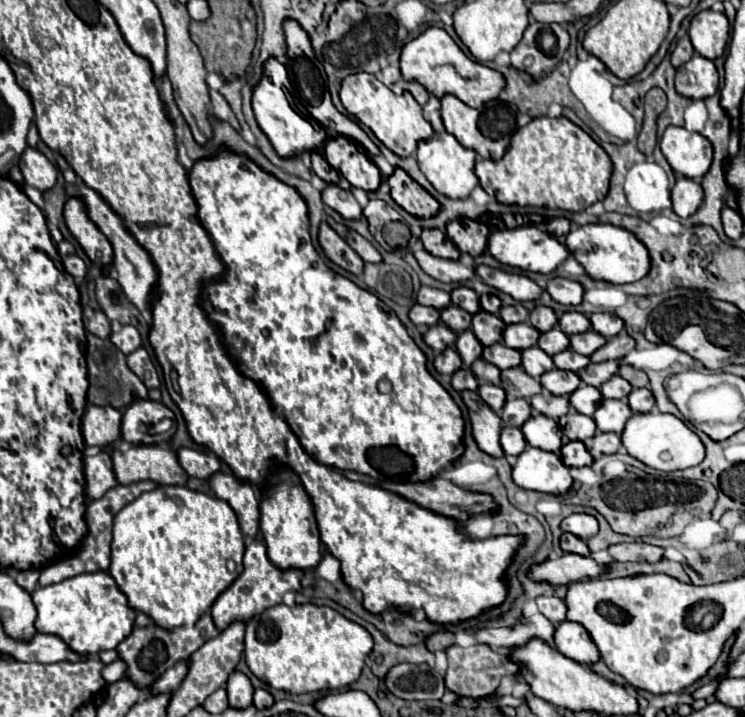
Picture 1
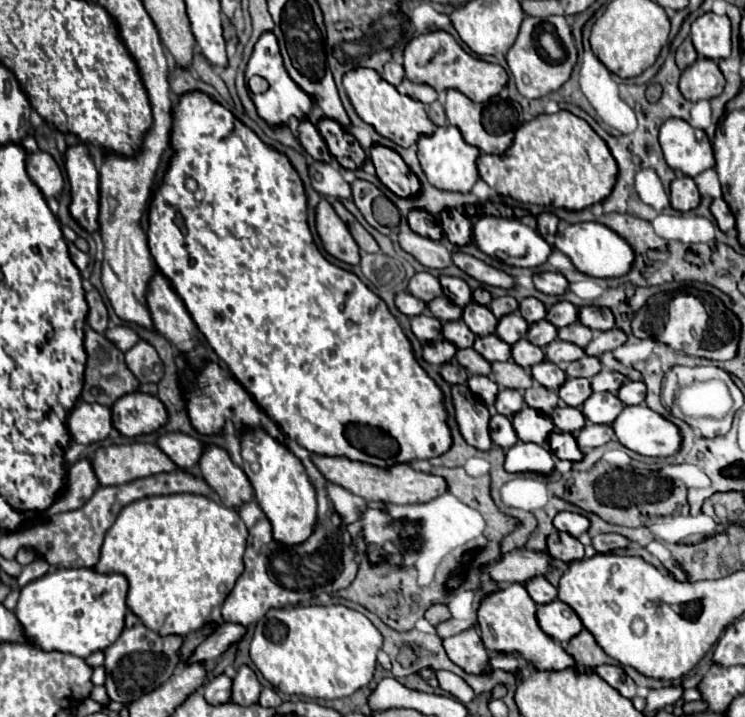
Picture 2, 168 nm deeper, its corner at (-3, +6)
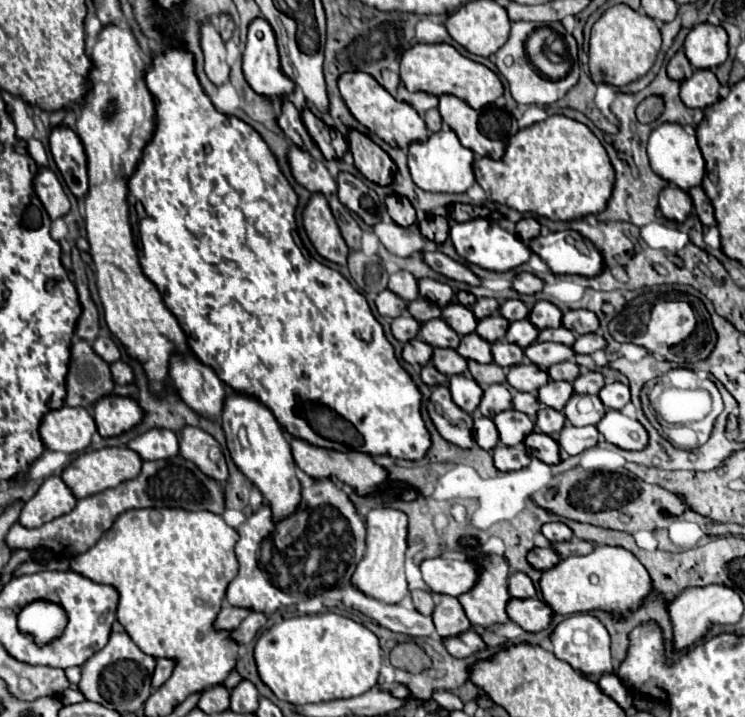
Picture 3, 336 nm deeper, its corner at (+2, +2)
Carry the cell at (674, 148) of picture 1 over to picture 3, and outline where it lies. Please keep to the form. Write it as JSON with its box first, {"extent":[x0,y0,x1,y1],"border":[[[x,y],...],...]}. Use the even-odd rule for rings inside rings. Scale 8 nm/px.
{"extent":[648,123,704,191],"border":[[[662,123],[650,133],[648,159],[650,159],[650,167],[656,175],[666,179],[668,183],[674,183],[682,191],[688,191],[690,187],[700,185],[704,179],[704,159],[696,145],[696,137],[686,133],[686,129],[678,123]]]}

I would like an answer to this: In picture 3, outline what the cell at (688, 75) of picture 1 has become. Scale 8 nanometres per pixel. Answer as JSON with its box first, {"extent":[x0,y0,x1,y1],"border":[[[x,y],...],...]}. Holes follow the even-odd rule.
{"extent":[680,69,720,109],"border":[[[696,69],[690,79],[682,81],[680,97],[690,109],[706,109],[720,99],[718,89],[720,83],[710,69]]]}

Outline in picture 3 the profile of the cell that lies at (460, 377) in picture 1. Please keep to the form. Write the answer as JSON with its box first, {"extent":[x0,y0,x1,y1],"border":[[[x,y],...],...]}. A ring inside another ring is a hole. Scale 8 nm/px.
{"extent":[420,363,446,387],"border":[[[428,363],[428,365],[424,365],[422,371],[420,371],[420,379],[422,379],[428,387],[434,387],[434,385],[438,385],[438,383],[444,383],[444,381],[446,381],[446,375],[442,375],[440,371],[434,371],[434,365]]]}

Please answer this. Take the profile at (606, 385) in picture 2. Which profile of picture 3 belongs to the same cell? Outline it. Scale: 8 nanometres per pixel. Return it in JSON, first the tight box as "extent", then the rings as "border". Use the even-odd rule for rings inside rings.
{"extent":[572,371,604,395],"border":[[[582,371],[576,381],[572,383],[574,393],[586,393],[586,395],[596,395],[604,387],[604,377],[598,371]]]}

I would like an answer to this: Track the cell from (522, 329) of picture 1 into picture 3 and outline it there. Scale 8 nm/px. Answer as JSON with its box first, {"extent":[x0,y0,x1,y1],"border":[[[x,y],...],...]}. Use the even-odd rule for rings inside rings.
{"extent":[476,315,510,343],"border":[[[490,315],[490,317],[478,321],[476,333],[478,333],[484,341],[494,343],[494,341],[498,341],[498,339],[504,339],[508,325],[510,325],[510,323],[508,323],[506,319],[502,319],[502,315]]]}

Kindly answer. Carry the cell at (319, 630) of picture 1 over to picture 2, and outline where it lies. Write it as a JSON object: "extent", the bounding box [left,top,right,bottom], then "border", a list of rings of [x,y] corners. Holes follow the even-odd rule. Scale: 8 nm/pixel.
{"extent":[251,605,383,699],"border":[[[307,605],[271,609],[255,625],[251,659],[261,675],[283,693],[311,699],[339,699],[373,679],[381,645],[383,637],[379,629],[363,613],[345,605]]]}

